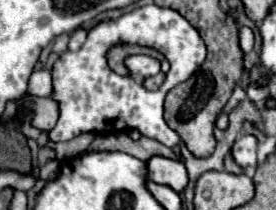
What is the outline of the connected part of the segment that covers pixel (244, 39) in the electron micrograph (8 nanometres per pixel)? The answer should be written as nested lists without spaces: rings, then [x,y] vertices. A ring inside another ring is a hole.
[[[244,26],[239,30],[239,44],[245,54],[253,49],[254,33],[252,29]]]

